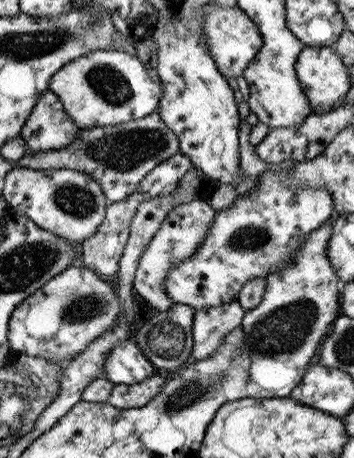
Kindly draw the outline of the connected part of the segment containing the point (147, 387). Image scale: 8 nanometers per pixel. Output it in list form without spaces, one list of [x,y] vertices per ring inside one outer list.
[[[153,374],[138,383],[114,384],[107,403],[118,409],[141,408],[162,391],[164,378]]]

